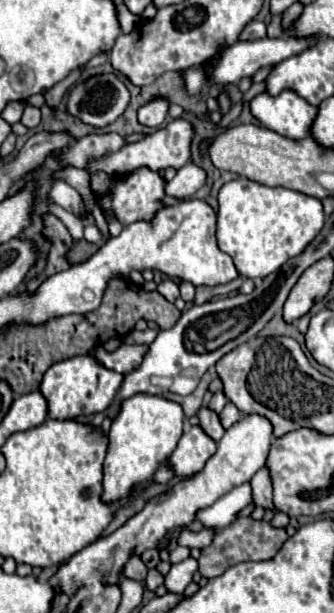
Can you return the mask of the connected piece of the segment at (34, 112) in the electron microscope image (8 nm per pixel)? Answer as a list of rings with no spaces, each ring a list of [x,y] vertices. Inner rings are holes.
[[[24,102],[24,116],[22,116],[20,122],[22,122],[24,126],[28,126],[28,128],[38,126],[38,122],[40,122],[40,108]]]

